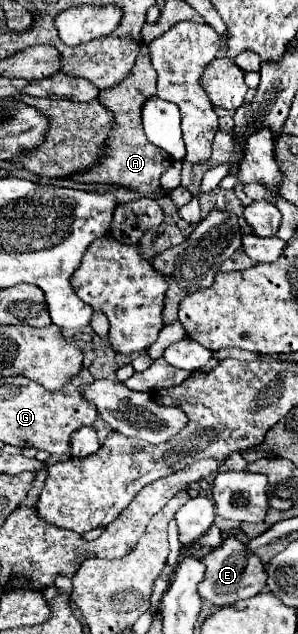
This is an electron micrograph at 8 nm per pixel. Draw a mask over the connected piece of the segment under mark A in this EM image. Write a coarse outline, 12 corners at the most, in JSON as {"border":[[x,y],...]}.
{"border":[[142,45],[132,75],[100,91],[114,115],[100,161],[78,183],[160,191],[172,157],[144,139],[140,107],[156,93]]}

